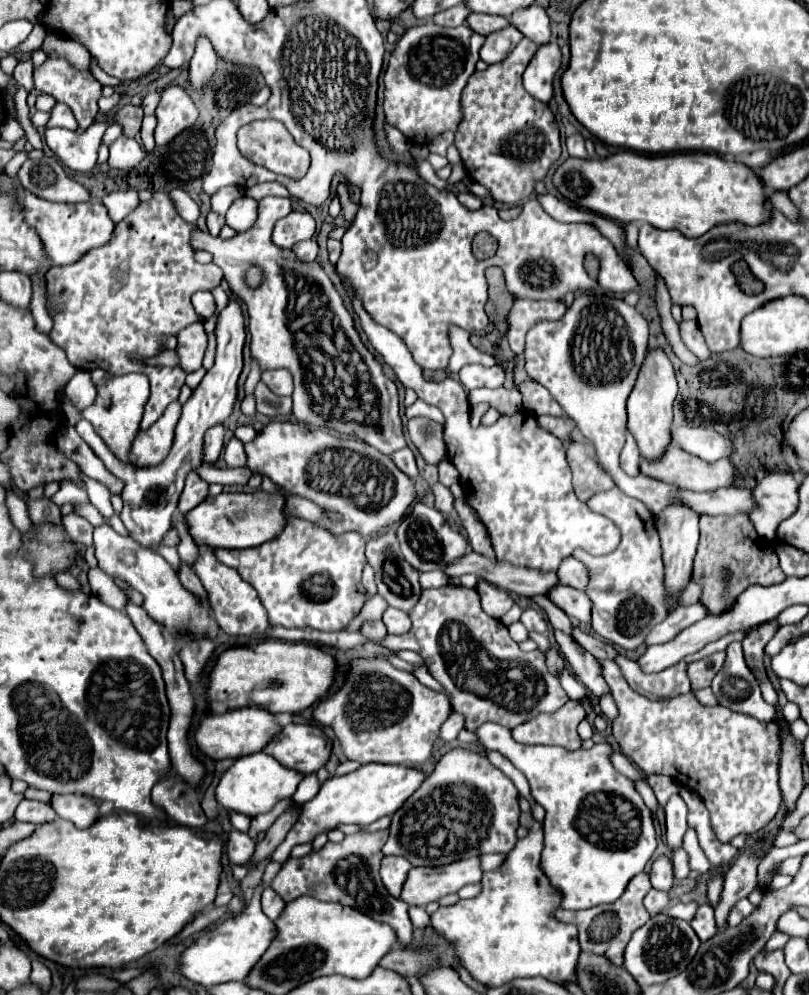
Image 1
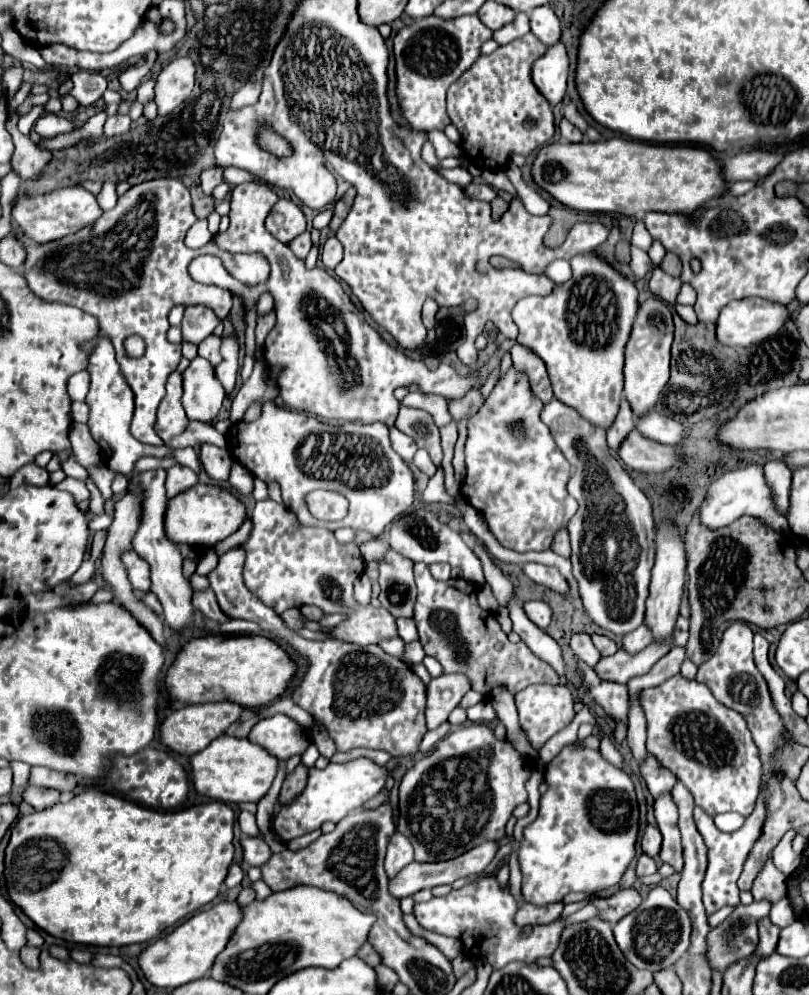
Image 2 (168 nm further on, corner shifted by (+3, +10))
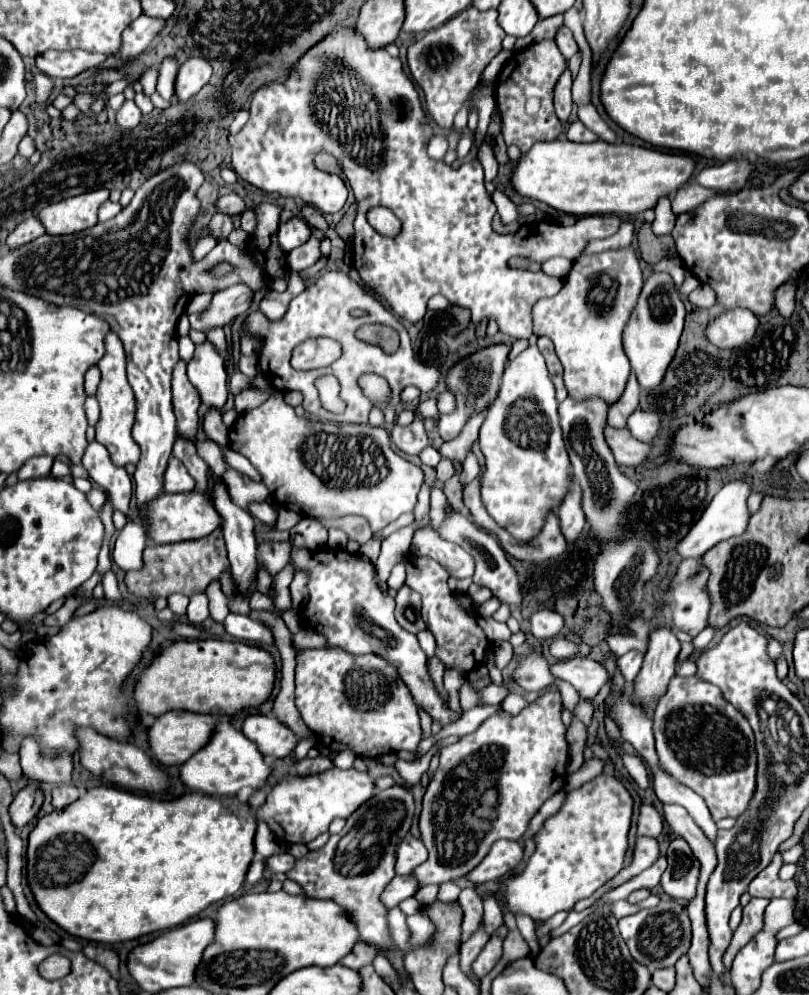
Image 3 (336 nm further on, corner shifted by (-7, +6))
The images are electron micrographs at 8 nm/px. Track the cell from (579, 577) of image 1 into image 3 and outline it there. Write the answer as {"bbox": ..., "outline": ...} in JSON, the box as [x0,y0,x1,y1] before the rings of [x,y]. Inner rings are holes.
{"bbox":[558,482,584,544],"outline":[[[576,482],[572,488],[572,494],[568,494],[568,498],[560,504],[558,520],[560,520],[560,530],[562,530],[562,536],[566,538],[566,542],[568,544],[576,542],[584,528],[584,512],[580,506],[580,488]]]}

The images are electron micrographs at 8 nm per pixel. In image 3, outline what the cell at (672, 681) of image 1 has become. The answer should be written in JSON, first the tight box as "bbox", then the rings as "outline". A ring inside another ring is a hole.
{"bbox":[694,628,714,650],"outline":[[[706,628],[706,630],[702,630],[696,638],[694,638],[694,650],[704,650],[708,644],[710,644],[710,640],[714,638],[714,630],[712,628]]]}

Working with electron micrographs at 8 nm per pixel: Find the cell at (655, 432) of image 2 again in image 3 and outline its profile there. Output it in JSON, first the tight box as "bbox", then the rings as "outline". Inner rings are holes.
{"bbox":[628,410,660,442],"outline":[[[636,410],[630,418],[628,418],[628,428],[632,432],[634,438],[642,440],[642,442],[652,442],[658,432],[660,432],[660,416],[654,412],[644,412],[644,410]]]}

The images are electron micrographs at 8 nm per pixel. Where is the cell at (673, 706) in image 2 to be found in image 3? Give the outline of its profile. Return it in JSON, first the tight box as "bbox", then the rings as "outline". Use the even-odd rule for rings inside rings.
{"bbox":[654,676,756,822],"outline":[[[674,676],[668,684],[666,694],[658,700],[654,712],[654,738],[656,738],[656,752],[660,764],[668,774],[672,774],[678,782],[692,788],[700,794],[712,814],[712,820],[718,822],[726,816],[738,818],[740,812],[748,810],[750,800],[756,792],[756,746],[754,746],[754,732],[748,726],[748,720],[720,694],[718,686],[704,682],[696,676],[682,678]]]}

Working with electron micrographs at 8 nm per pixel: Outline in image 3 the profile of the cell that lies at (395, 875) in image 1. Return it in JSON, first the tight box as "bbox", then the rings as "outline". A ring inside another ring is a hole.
{"bbox":[396,836,428,874],"outline":[[[406,836],[400,846],[398,846],[398,860],[396,860],[396,874],[412,874],[416,866],[420,866],[428,852],[426,852],[426,846],[420,842],[420,838],[414,838],[414,836]]]}

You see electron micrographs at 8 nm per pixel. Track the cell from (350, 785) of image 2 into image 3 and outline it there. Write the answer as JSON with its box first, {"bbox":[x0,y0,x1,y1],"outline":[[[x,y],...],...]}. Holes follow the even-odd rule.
{"bbox":[256,768,374,844],"outline":[[[330,768],[320,776],[314,774],[308,778],[288,776],[286,782],[280,782],[268,794],[266,804],[256,810],[256,818],[264,820],[280,842],[308,844],[316,836],[328,832],[328,826],[334,818],[346,820],[352,812],[356,812],[356,808],[368,802],[374,796],[374,792],[374,780],[368,776],[368,772],[360,772],[356,768]]]}

